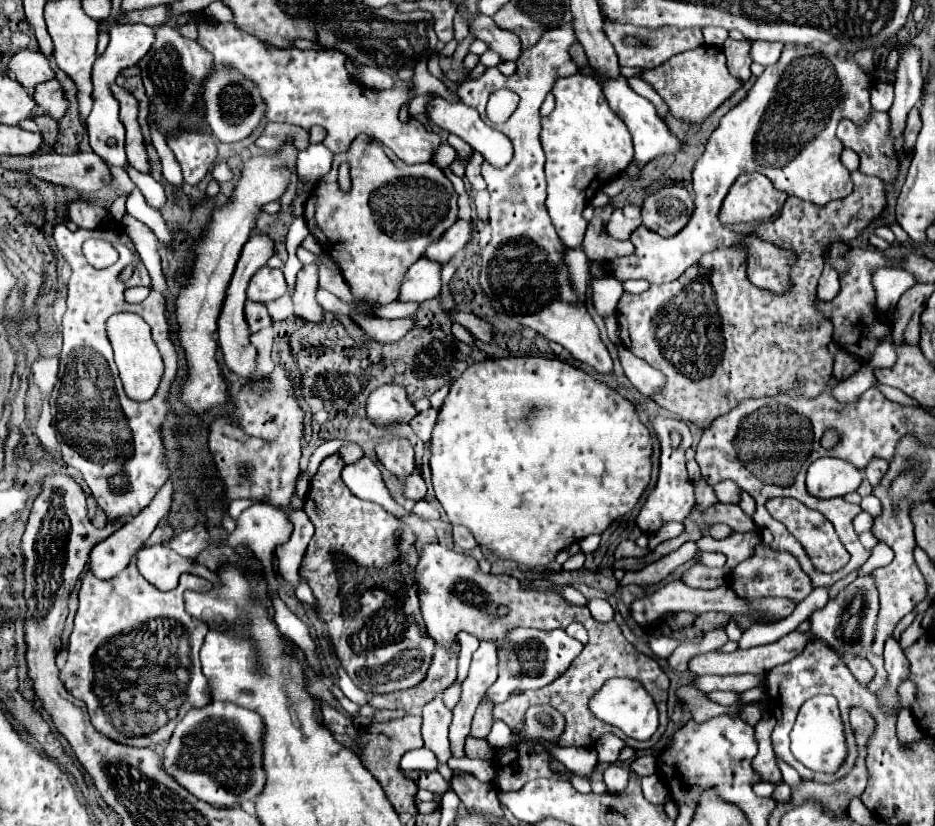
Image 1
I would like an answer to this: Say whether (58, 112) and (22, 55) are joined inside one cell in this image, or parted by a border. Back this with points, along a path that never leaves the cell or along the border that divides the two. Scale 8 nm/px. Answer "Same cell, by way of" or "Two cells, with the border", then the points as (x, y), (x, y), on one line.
Two cells, with the border (31, 92), (34, 91), (34, 89), (39, 84), (45, 83), (46, 81), (52, 79), (56, 79)

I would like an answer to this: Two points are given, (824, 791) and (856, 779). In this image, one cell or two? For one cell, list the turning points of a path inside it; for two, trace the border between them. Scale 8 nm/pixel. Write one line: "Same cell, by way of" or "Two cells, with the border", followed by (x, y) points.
Same cell, by way of (841, 788)

